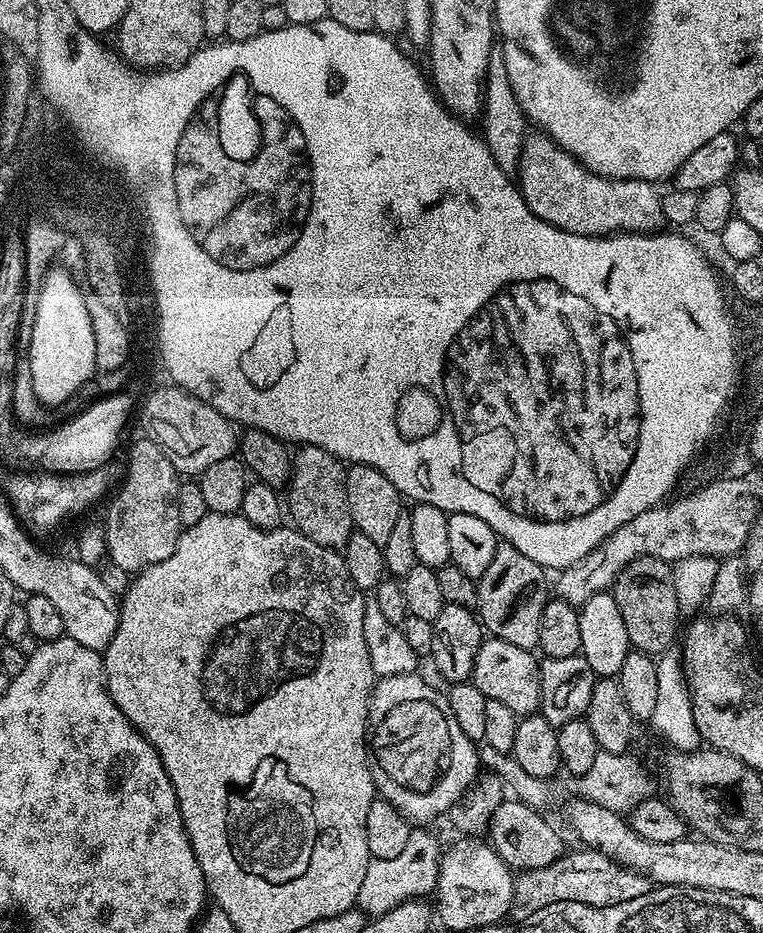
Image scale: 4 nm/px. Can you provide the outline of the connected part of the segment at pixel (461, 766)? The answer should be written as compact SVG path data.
M402 673L397 676L386 676L375 681L372 690L372 701L368 707L368 722L382 722L384 716L388 716L386 712L392 710L394 706L398 706L400 702L408 702L408 700L424 700L430 706L438 708L442 714L442 720L446 724L446 732L440 732L440 740L442 738L450 738L450 766L440 764L440 766L428 766L428 772L434 772L434 778L426 778L424 784L414 784L414 808L404 808L406 810L405 817L413 825L424 826L429 822L427 820L436 820L443 812L451 813L463 801L465 792L469 786L475 784L481 775L480 756L476 753L478 748L477 741L466 738L466 734L462 734L461 727L458 726L457 719L454 718L454 710L450 710L450 702L447 695L443 691L439 692L432 684L427 684L419 674Z

